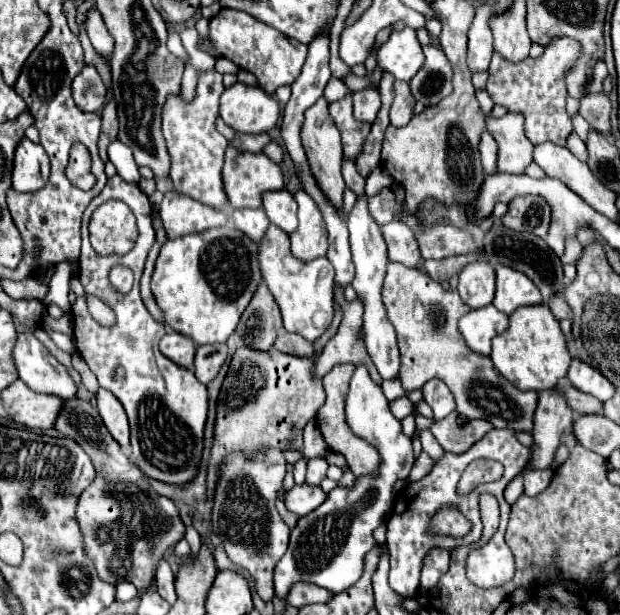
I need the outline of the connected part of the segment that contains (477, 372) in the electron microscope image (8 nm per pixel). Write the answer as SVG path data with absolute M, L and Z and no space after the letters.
M399 263L387 265L387 277L383 283L383 305L387 317L397 331L397 343L401 351L401 381L403 389L421 389L429 379L441 379L457 401L457 413L467 419L485 419L497 429L531 431L533 415L537 407L535 391L519 391L507 379L501 379L499 371L489 357L473 353L465 339L459 335L457 321L471 311L457 291L443 287L419 269L409 269Z

